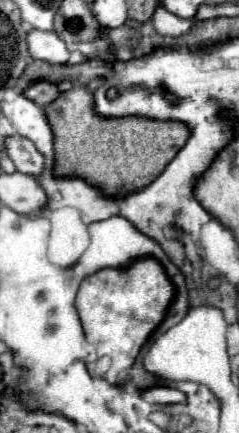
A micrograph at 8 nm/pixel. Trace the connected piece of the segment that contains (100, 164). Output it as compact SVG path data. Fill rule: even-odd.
M71 88L45 108L55 134L57 172L83 176L109 196L123 196L147 186L191 136L189 126L177 120L151 120L141 116L103 118L95 112L93 90L85 88Z

